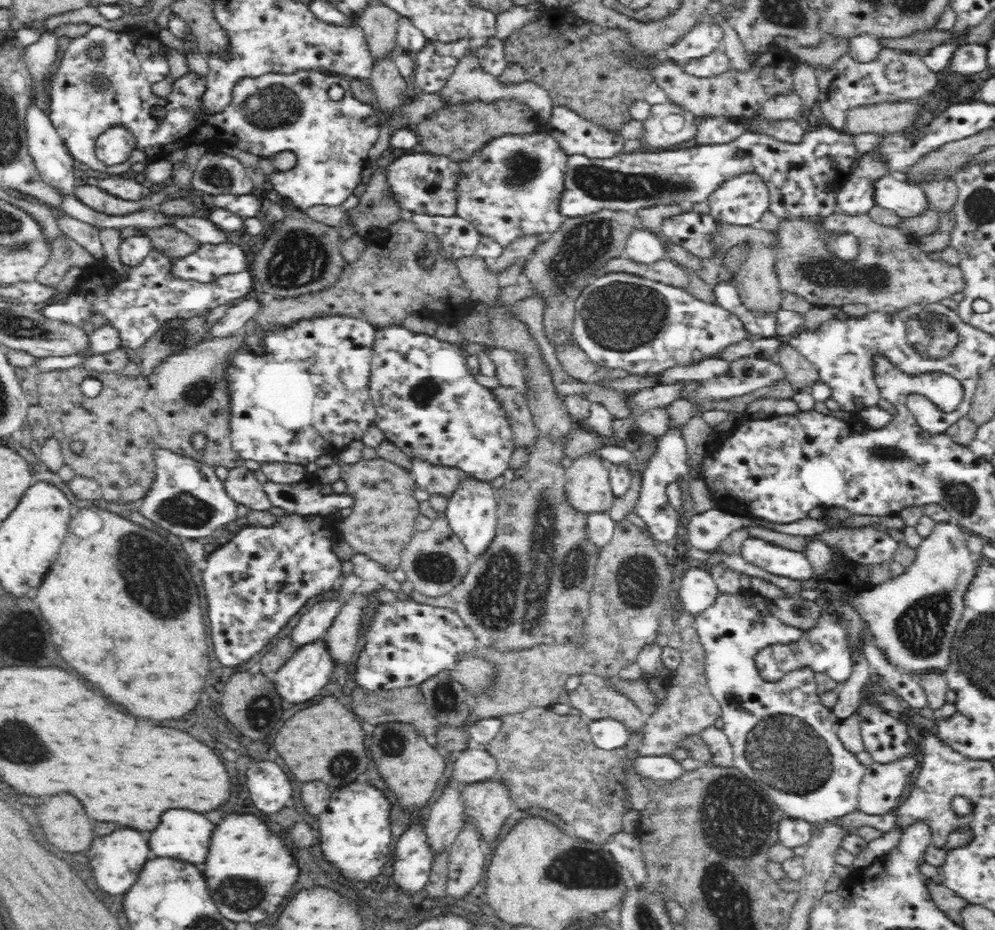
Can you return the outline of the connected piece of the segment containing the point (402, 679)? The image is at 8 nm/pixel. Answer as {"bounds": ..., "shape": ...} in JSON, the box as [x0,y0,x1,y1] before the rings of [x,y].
{"bounds":[354,597,479,691],"shape":[[[400,597],[395,602],[377,603],[364,636],[366,644],[359,654],[354,680],[365,689],[378,691],[418,686],[437,672],[456,666],[466,656],[472,654],[479,644],[474,631],[468,628],[452,609],[414,602],[406,597]]]}

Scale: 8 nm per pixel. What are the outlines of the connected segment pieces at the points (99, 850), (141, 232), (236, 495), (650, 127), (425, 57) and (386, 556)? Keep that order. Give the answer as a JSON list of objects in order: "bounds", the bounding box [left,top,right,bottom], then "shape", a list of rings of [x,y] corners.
[{"bounds":[92,830,153,894],"shape":[[[118,830],[110,836],[96,838],[96,844],[92,844],[92,866],[94,876],[98,878],[98,886],[104,888],[109,894],[126,894],[140,878],[140,872],[144,870],[144,864],[153,858],[150,843],[138,830]]]},{"bounds":[119,223,201,260],"shape":[[[168,223],[157,227],[127,226],[119,228],[119,231],[121,242],[134,236],[145,236],[150,241],[151,250],[168,256],[172,260],[194,252],[201,245],[199,240],[186,231]]]},{"bounds":[224,466,274,512],"shape":[[[246,466],[229,469],[224,487],[232,499],[249,507],[250,511],[268,512],[274,508],[268,493],[264,491],[264,485],[258,482],[254,472]]]},{"bounds":[640,100,699,150],"shape":[[[667,100],[664,104],[652,105],[651,116],[644,121],[646,138],[640,142],[642,146],[666,150],[670,146],[696,138],[699,121],[690,110],[675,102]]]},{"bounds":[413,39,470,92],"shape":[[[470,39],[450,43],[430,42],[422,50],[413,54],[415,87],[419,92],[436,92],[445,86],[448,77],[454,72],[460,58],[469,54]]]},{"bounds":[340,458,420,571],"shape":[[[380,458],[362,459],[353,464],[341,462],[340,476],[340,479],[345,482],[345,494],[353,500],[351,514],[340,524],[342,540],[352,547],[354,553],[364,554],[390,571],[399,568],[402,552],[408,544],[411,544],[412,538],[417,533],[416,522],[420,514],[420,501],[415,495],[418,488],[413,476],[400,465]]]}]

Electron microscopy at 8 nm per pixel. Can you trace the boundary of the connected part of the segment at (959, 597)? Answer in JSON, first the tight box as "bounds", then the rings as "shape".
{"bounds":[840,522,979,676],"shape":[[[950,522],[937,523],[932,533],[924,537],[916,548],[917,556],[902,576],[870,590],[862,590],[854,596],[844,594],[840,598],[840,602],[852,604],[860,612],[862,620],[868,621],[870,631],[874,633],[874,644],[885,654],[888,663],[898,667],[902,673],[915,676],[928,669],[944,671],[949,663],[952,639],[964,612],[964,596],[979,574],[977,557],[968,549],[968,540],[969,535],[960,526],[954,526]]]}

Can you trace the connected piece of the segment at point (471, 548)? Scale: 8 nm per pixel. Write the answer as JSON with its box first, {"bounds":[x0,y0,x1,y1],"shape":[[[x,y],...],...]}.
{"bounds":[443,475,498,558],"shape":[[[468,475],[456,485],[448,497],[446,512],[443,516],[449,521],[453,532],[461,539],[471,558],[476,558],[484,552],[496,534],[498,504],[495,490],[488,481]]]}

